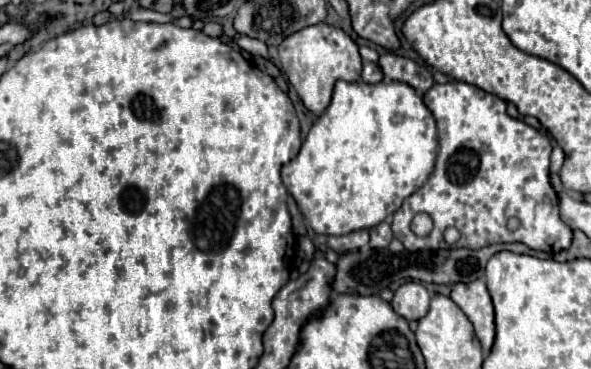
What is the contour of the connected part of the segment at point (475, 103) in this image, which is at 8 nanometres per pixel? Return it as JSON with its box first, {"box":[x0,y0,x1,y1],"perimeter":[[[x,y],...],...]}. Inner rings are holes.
{"box":[393,82,571,254],"perimeter":[[[447,82],[447,84],[433,84],[431,90],[425,92],[425,104],[433,112],[439,130],[439,154],[435,172],[431,178],[409,198],[405,198],[403,206],[393,214],[393,234],[409,252],[425,250],[425,248],[447,248],[443,240],[443,232],[449,226],[455,226],[461,232],[457,240],[457,248],[485,248],[497,242],[523,242],[533,250],[557,254],[571,246],[571,228],[565,226],[559,218],[559,200],[549,182],[549,156],[551,156],[551,142],[545,134],[537,128],[531,128],[523,120],[511,118],[505,110],[505,102],[489,94],[477,86],[467,82]],[[425,212],[433,218],[433,230],[427,238],[419,238],[411,232],[409,224],[415,214]],[[507,218],[519,218],[521,226],[517,230],[507,230]]]}

